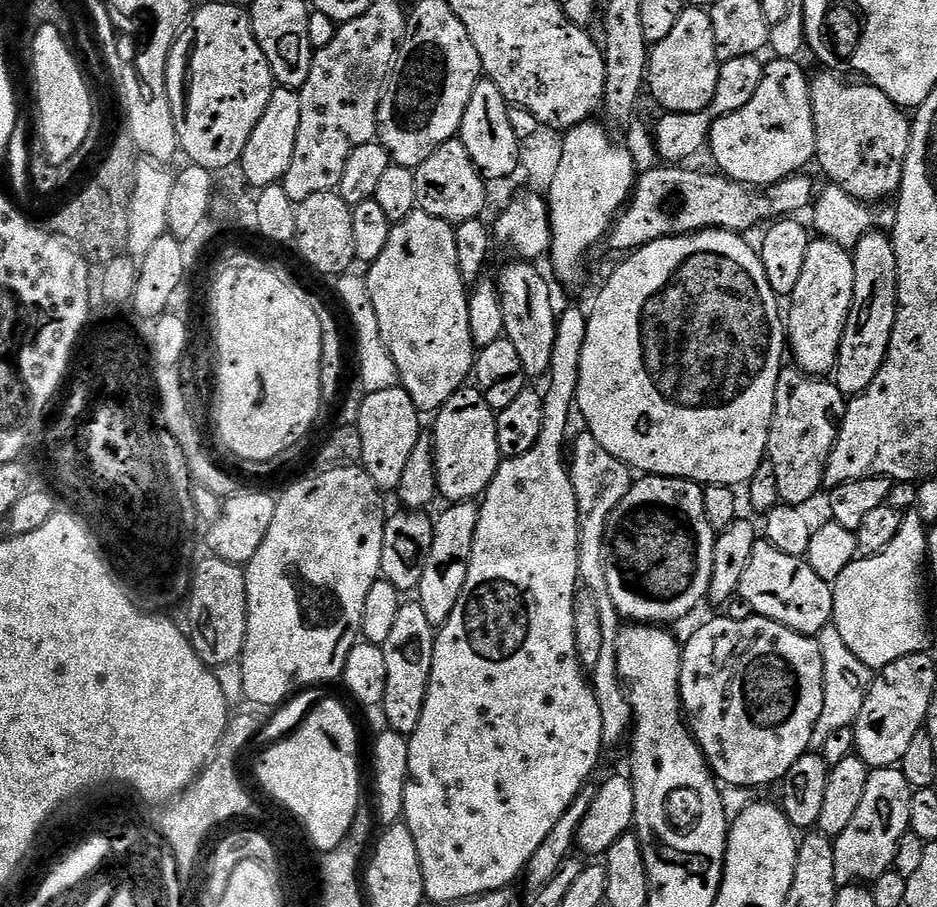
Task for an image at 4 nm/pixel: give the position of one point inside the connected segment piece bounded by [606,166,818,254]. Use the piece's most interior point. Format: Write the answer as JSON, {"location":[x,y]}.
{"location":[670,201]}

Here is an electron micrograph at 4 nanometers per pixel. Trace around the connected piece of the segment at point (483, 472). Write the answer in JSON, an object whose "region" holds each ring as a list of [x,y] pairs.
{"region":[[[475,386],[459,388],[435,413],[436,473],[439,495],[448,502],[472,502],[483,497],[501,462],[496,412]]]}

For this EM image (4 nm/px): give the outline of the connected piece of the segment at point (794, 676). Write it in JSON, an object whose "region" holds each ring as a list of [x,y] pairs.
{"region":[[[720,614],[717,620],[708,620],[692,637],[688,644],[683,645],[680,657],[680,702],[688,729],[696,739],[696,744],[702,750],[708,761],[712,775],[721,785],[730,788],[751,788],[759,790],[763,784],[783,781],[785,774],[798,762],[798,758],[806,755],[812,748],[814,726],[818,726],[818,718],[822,714],[822,698],[824,697],[824,671],[822,670],[822,654],[819,639],[803,636],[801,632],[790,630],[778,622],[768,620],[765,616],[752,615],[745,621],[732,621],[725,614]]]}

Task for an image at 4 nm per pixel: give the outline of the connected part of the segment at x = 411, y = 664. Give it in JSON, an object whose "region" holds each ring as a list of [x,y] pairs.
{"region":[[[401,603],[394,626],[391,627],[390,638],[382,646],[386,654],[386,694],[382,711],[388,723],[385,725],[391,731],[409,737],[414,730],[418,730],[418,718],[422,718],[422,706],[426,702],[435,645],[436,632],[426,619],[420,603]]]}

